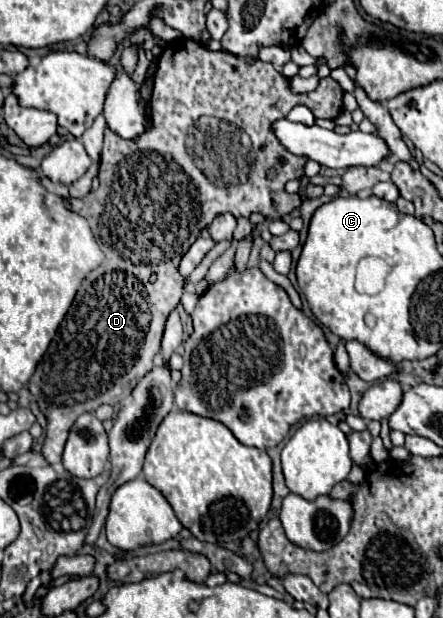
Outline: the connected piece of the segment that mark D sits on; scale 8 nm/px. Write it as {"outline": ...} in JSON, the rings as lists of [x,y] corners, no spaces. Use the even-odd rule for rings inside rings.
{"outline":[[[180,37],[164,47],[158,59],[150,99],[152,129],[146,129],[136,141],[120,139],[106,129],[98,173],[100,187],[82,199],[70,199],[72,211],[90,223],[106,261],[102,261],[102,265],[90,271],[82,281],[72,307],[48,347],[50,355],[38,363],[28,385],[48,419],[42,455],[50,465],[62,459],[70,427],[82,413],[96,411],[96,407],[104,403],[122,403],[134,391],[136,383],[152,369],[152,359],[160,351],[166,315],[180,303],[184,291],[184,277],[178,273],[178,259],[186,253],[186,247],[198,239],[200,231],[220,213],[232,213],[234,217],[262,213],[264,217],[280,219],[300,207],[302,197],[298,193],[286,193],[284,185],[290,179],[304,175],[308,157],[292,155],[274,137],[272,123],[284,119],[296,103],[306,105],[316,119],[334,121],[344,109],[342,95],[342,87],[332,77],[320,79],[318,87],[310,93],[292,93],[290,79],[278,73],[272,63],[264,63],[250,55],[238,57],[228,51],[210,51],[194,39]],[[152,153],[174,161],[176,165],[152,165]],[[278,157],[284,157],[286,165],[278,165]],[[194,163],[206,177],[194,177]],[[268,169],[274,169],[272,179],[266,175]],[[150,273],[158,275],[154,285],[148,283]],[[128,279],[132,279],[136,287],[142,287],[142,299],[128,299]]]}

